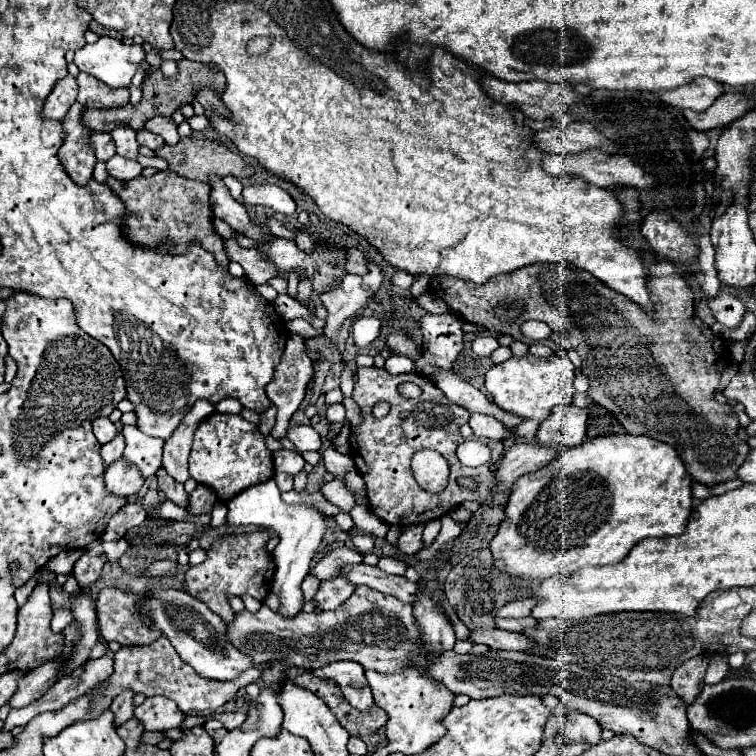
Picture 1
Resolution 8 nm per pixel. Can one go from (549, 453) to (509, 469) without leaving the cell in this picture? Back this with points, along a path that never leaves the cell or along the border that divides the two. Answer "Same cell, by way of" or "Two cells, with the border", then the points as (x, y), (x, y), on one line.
Same cell, by way of (511, 467)

